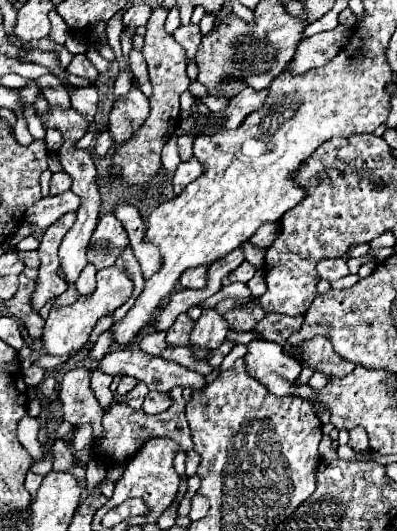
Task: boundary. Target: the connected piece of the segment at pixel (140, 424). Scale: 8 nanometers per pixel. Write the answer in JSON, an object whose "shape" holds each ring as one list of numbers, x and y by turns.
{"shape":[[174,387,170,391,170,397,174,399,174,405,160,415,146,415,144,411,134,411,126,403,116,403,112,409,108,409,104,415,104,421,102,421,106,437,102,439,102,443,96,445,96,453,100,453,100,457,108,465,122,465,128,459,132,459,134,453,138,451,138,447,142,447,152,437,172,437,184,451,190,451,192,449,192,435,190,435,188,421,184,417,186,401,182,397,182,387]]}

